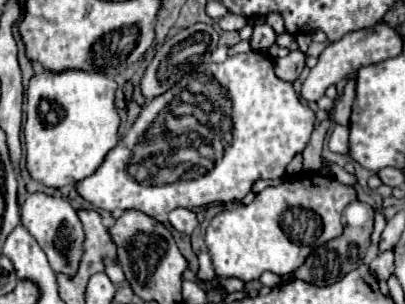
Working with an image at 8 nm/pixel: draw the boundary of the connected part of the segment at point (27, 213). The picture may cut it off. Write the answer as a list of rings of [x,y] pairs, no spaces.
[[[44,193],[28,195],[22,205],[22,225],[28,229],[28,233],[38,241],[38,245],[46,253],[52,271],[56,275],[62,273],[68,279],[74,279],[74,275],[78,273],[80,259],[84,255],[84,231],[80,217],[76,209],[70,205],[70,201],[62,197],[50,197]]]

